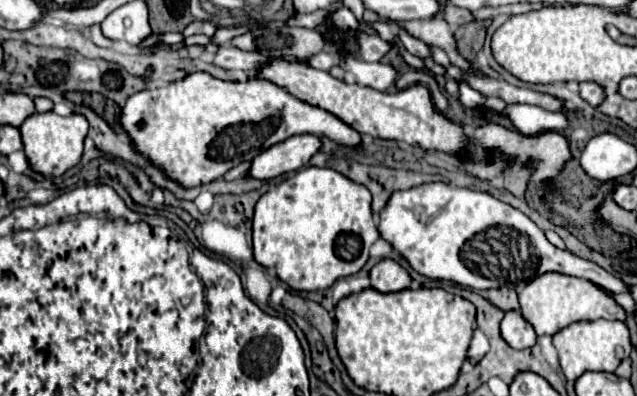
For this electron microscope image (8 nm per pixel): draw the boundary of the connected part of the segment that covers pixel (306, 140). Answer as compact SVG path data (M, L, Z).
M294 135L276 147L270 147L262 155L252 161L252 169L248 175L256 179L272 179L282 173L296 171L312 159L316 151L320 151L322 141L316 135Z

